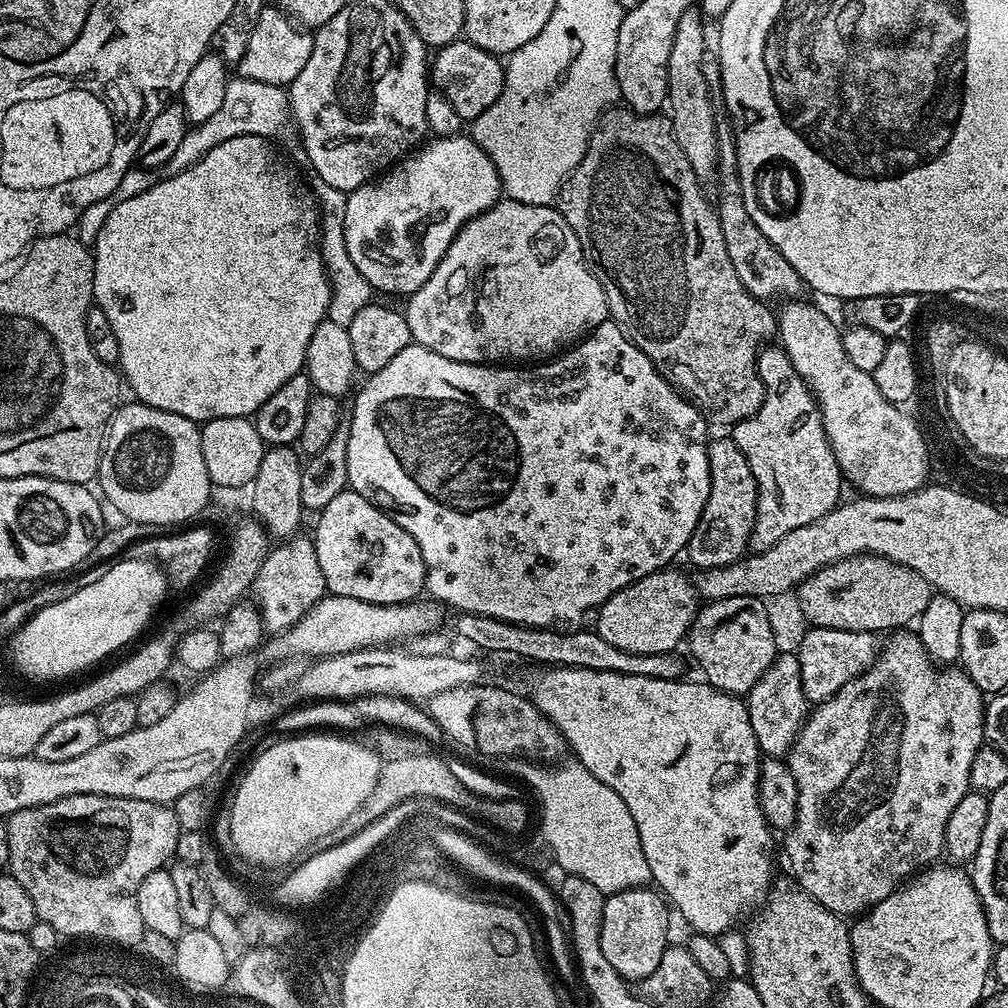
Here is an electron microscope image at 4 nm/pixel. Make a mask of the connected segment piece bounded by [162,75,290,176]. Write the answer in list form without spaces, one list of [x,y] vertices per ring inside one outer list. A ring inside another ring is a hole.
[[[237,75],[229,79],[226,86],[226,98],[222,101],[222,107],[217,113],[198,127],[189,127],[186,138],[182,138],[181,144],[178,145],[177,152],[170,158],[170,162],[164,164],[163,175],[182,174],[182,170],[194,166],[194,162],[198,162],[210,150],[214,150],[216,144],[226,142],[230,138],[239,136],[272,138],[275,132],[283,130],[284,123],[289,123],[289,120],[288,94],[281,85],[254,82],[250,78]]]

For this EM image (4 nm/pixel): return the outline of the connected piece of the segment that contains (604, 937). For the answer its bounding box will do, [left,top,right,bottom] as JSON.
[600,886,670,982]

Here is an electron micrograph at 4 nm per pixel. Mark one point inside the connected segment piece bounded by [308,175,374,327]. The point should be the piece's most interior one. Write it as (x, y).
(350, 292)

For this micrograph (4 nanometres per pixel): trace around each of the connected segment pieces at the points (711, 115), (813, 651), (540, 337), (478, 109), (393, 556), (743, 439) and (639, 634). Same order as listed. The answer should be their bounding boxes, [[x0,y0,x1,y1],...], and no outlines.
[[667,6,720,182],[798,627,878,705],[402,198,609,366],[430,38,504,122],[315,490,425,604],[730,347,842,553],[595,566,698,656]]

